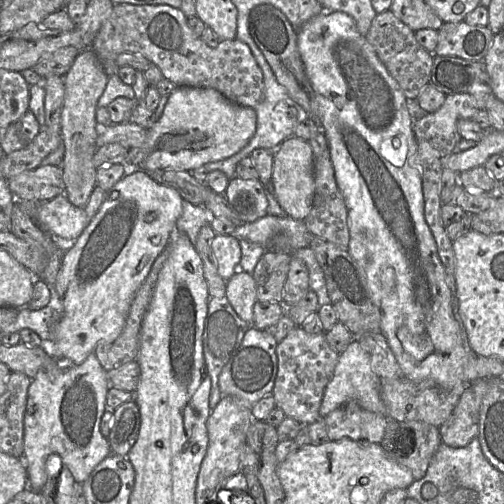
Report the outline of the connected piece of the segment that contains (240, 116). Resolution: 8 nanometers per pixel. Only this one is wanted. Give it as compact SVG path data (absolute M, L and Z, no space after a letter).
M176 86L168 95L168 101L162 115L148 129L145 143L142 147L130 148L124 164L128 169L191 171L202 165L221 161L238 153L253 137L256 126L257 115L254 108L231 102L212 88Z

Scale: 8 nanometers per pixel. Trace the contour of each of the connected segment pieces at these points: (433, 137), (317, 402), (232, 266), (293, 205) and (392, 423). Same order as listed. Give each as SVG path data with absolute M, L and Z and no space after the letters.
M468 92L445 95L443 105L433 113L413 121L416 140L424 139L445 158L462 139L458 132L459 120L470 120L479 111L477 102Z
M295 327L278 343L277 374L272 391L277 408L302 425L317 421L325 387L333 376L339 354L331 349L325 333L309 334Z
M215 235L211 248L219 275L225 281L229 280L239 269L241 260L239 240L231 235Z
M295 135L284 140L274 151L271 184L281 208L288 216L296 220L305 220L312 208L314 196L314 159L312 147L308 141Z
M389 420L380 445L389 459L409 469L414 480L419 480L441 443L438 427L422 421Z

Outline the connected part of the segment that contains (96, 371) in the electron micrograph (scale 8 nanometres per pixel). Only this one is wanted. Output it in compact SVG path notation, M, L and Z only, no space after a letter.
M94 352L89 354L83 363L70 366L59 376L49 375L45 370L38 371L28 389L24 416L23 462L31 490L40 493L46 484L46 464L53 455L60 457L62 467L67 468L78 483L83 483L94 468L110 455L112 451L109 441L100 432L100 422L106 412L106 397L110 386L108 372L102 368Z

